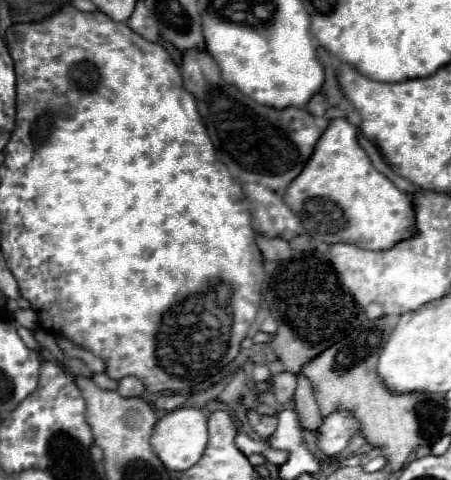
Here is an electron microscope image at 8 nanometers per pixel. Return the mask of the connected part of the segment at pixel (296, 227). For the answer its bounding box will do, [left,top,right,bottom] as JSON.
[181,48,321,240]

